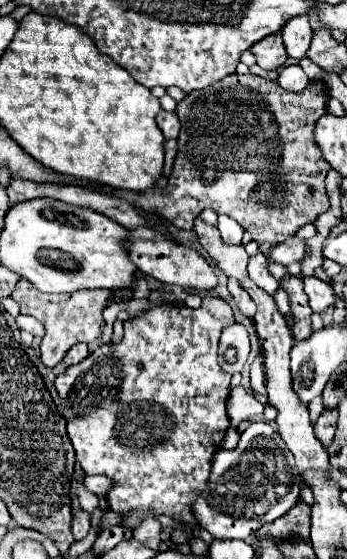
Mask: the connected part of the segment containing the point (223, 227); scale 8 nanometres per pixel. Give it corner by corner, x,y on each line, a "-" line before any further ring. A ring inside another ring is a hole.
219,214
219,222
217,222
217,228
223,236
223,240
227,240
227,244
239,244
239,240
243,238
243,228
227,214

